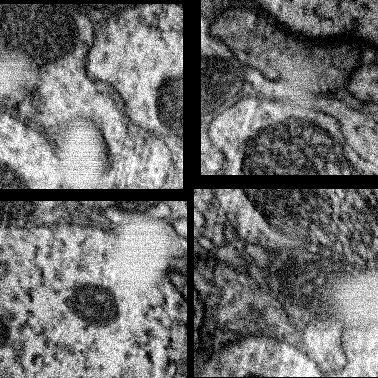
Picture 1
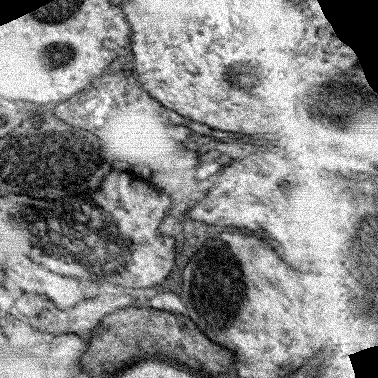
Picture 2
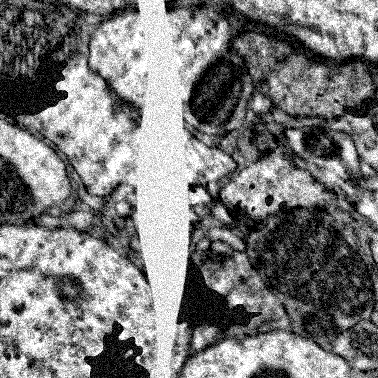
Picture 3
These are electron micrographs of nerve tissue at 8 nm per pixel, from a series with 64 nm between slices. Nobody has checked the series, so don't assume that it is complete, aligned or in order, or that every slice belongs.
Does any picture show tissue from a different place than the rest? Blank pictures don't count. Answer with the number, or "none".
none

